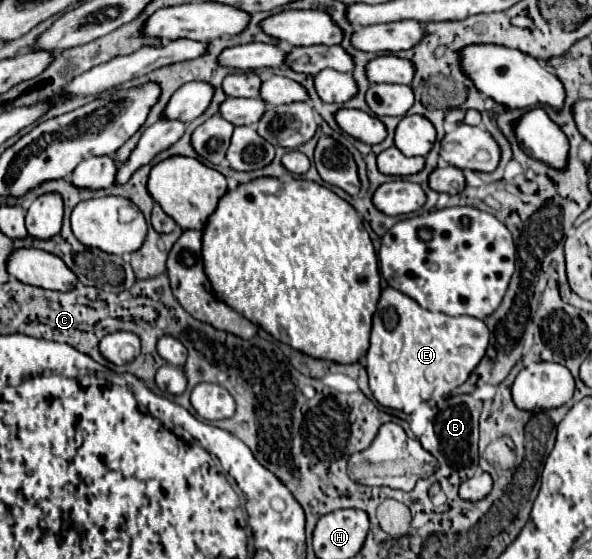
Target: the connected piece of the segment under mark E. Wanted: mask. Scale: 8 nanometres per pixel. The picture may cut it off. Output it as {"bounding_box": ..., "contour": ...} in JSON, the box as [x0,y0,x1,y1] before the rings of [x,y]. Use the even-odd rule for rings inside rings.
{"bounding_box":[367,288,489,414],"contour":[[[385,288],[381,292],[381,312],[389,306],[395,308],[399,322],[393,330],[387,330],[383,320],[373,322],[371,348],[367,352],[369,388],[381,406],[411,414],[421,402],[429,402],[437,392],[447,394],[467,382],[473,368],[485,356],[489,330],[483,320],[473,316],[451,318],[441,312],[425,310],[395,288]]]}

